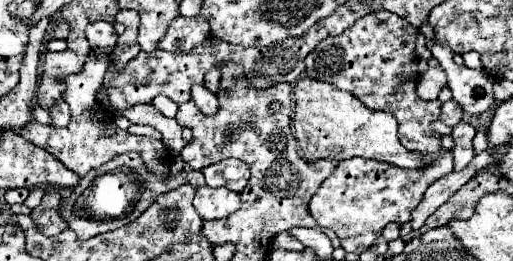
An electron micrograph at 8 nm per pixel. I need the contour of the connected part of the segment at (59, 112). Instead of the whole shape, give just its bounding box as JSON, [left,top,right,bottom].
[51,99,71,125]

